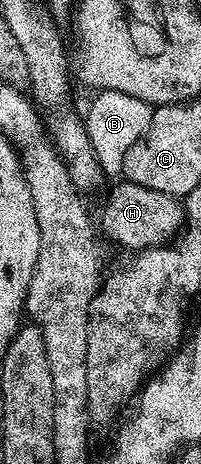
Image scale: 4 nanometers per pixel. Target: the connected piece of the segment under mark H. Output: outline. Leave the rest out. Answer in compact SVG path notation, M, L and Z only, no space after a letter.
M119 180L107 194L103 207L97 214L97 226L119 246L128 246L128 251L138 252L149 246L157 246L174 239L184 225L183 203L174 194L157 192L136 182Z

